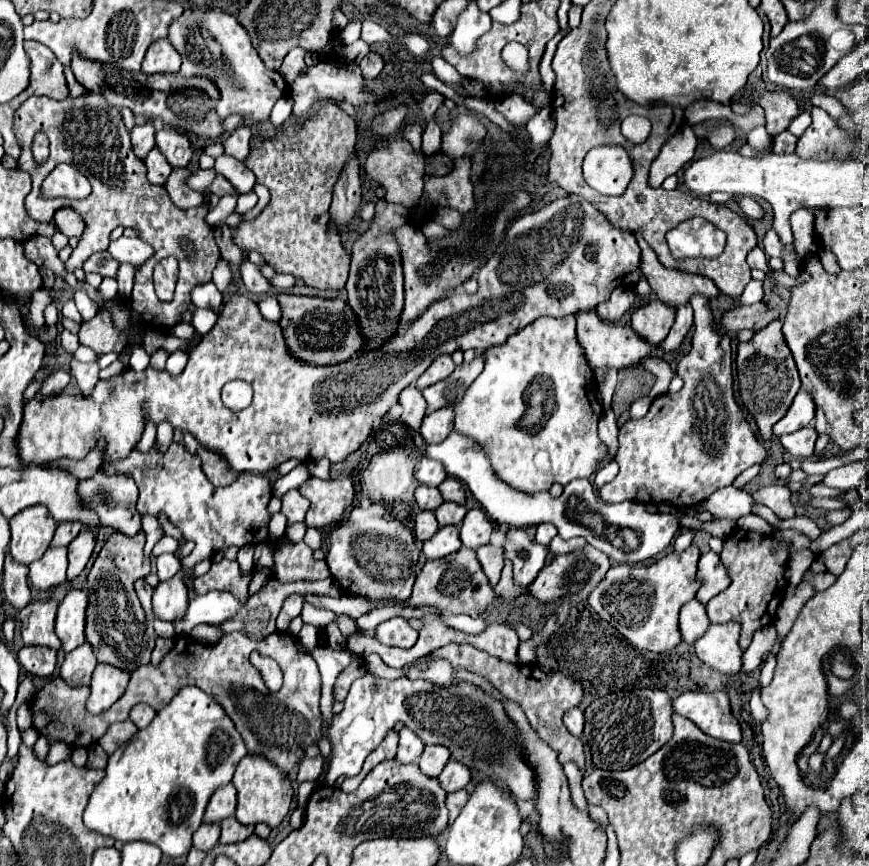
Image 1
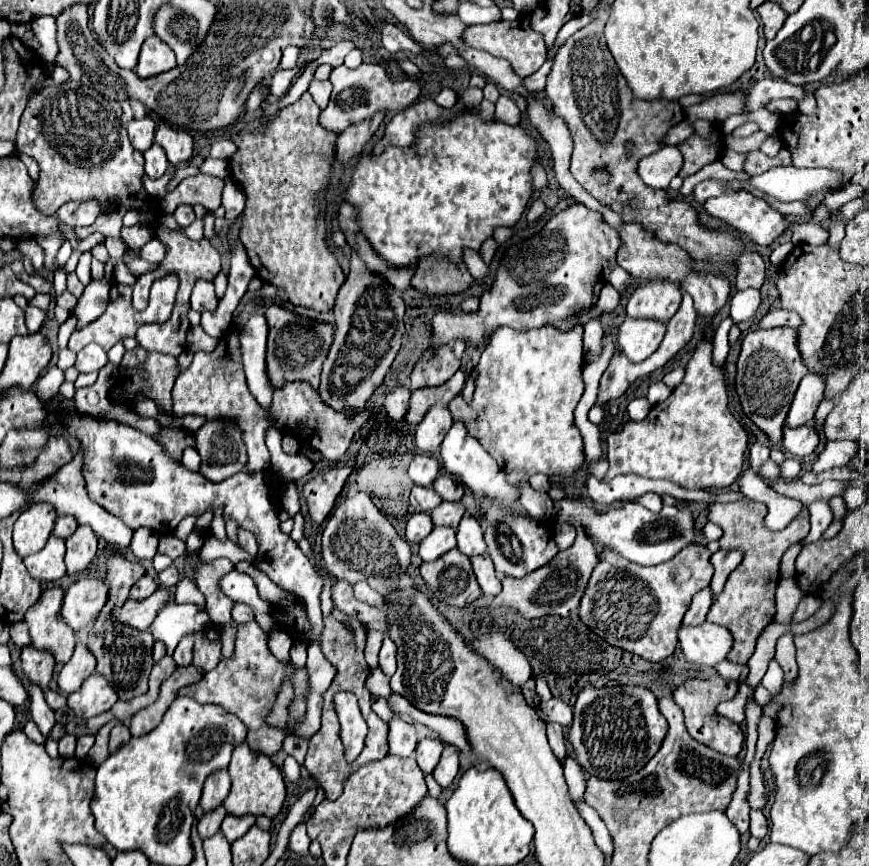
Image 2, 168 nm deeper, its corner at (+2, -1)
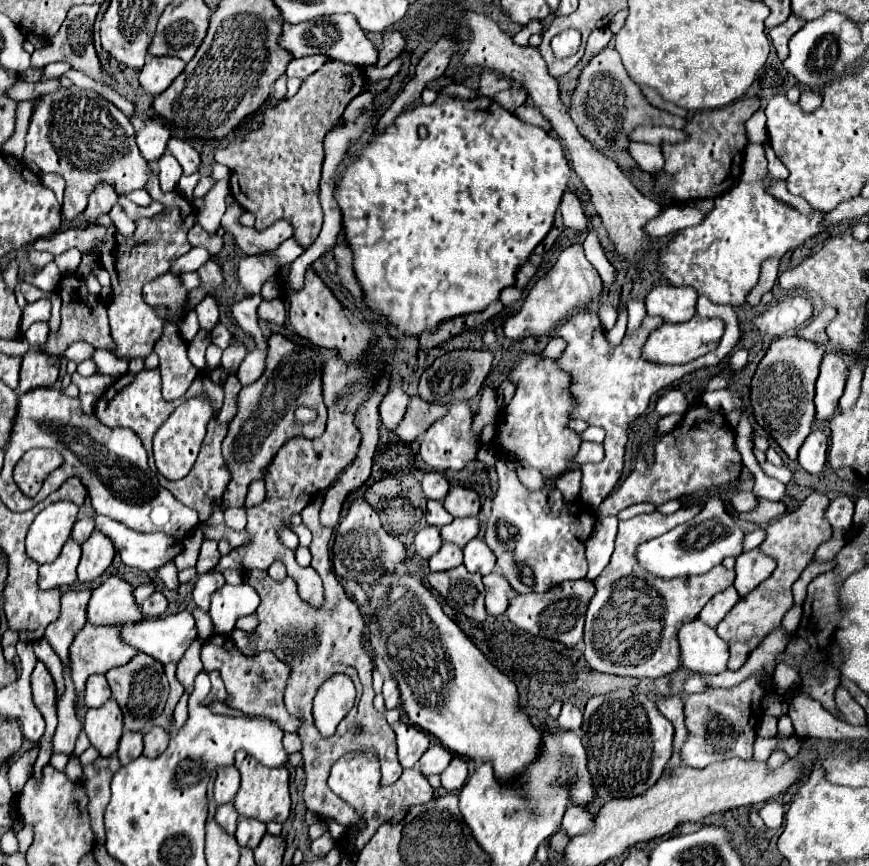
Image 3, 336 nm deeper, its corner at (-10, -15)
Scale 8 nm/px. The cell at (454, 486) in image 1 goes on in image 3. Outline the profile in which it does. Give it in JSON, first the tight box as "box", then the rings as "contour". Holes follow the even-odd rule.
{"box":[443,486,481,518],"contour":[[[451,486],[449,494],[443,502],[445,510],[455,516],[455,518],[465,518],[465,516],[477,516],[481,508],[481,498],[479,492],[467,486]]]}

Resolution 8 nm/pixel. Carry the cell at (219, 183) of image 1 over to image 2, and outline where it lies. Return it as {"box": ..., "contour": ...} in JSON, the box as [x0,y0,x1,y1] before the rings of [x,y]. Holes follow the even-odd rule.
{"box":[161,174,225,214],"contour":[[[197,174],[181,180],[173,192],[169,192],[161,200],[161,208],[165,214],[171,214],[179,204],[201,204],[209,210],[221,206],[221,190],[225,180],[209,174]]]}

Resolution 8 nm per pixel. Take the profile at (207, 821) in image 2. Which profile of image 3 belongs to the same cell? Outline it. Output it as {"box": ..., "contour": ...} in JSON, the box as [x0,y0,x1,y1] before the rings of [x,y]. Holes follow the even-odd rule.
{"box":[215,804,239,834],"contour":[[[223,804],[223,806],[217,808],[215,820],[217,820],[217,824],[219,824],[223,830],[227,830],[229,834],[235,832],[235,828],[237,828],[237,818],[239,818],[239,814],[235,812],[235,806],[233,806],[233,804]]]}

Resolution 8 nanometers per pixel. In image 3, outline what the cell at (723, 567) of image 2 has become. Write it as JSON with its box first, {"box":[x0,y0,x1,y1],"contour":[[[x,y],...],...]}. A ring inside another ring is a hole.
{"box":[735,548,777,596],"contour":[[[753,548],[753,550],[737,556],[735,588],[737,588],[739,596],[745,596],[753,588],[757,588],[767,576],[771,576],[775,566],[777,566],[775,560],[767,554],[763,554],[759,548]]]}

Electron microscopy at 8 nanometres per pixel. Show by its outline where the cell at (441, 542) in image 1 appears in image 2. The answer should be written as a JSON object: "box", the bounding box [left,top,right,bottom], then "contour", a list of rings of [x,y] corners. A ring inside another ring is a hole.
{"box":[419,528,457,562],"contour":[[[433,528],[433,532],[421,542],[419,556],[423,562],[433,562],[441,558],[445,552],[453,550],[457,546],[455,530],[453,528]]]}

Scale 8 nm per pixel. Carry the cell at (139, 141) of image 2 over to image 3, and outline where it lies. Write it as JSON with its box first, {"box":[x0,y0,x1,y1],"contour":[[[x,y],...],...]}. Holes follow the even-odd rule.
{"box":[137,118,169,162],"contour":[[[149,118],[145,126],[137,132],[137,146],[141,150],[141,156],[147,162],[157,162],[159,156],[163,156],[169,138],[169,128],[159,118]]]}

